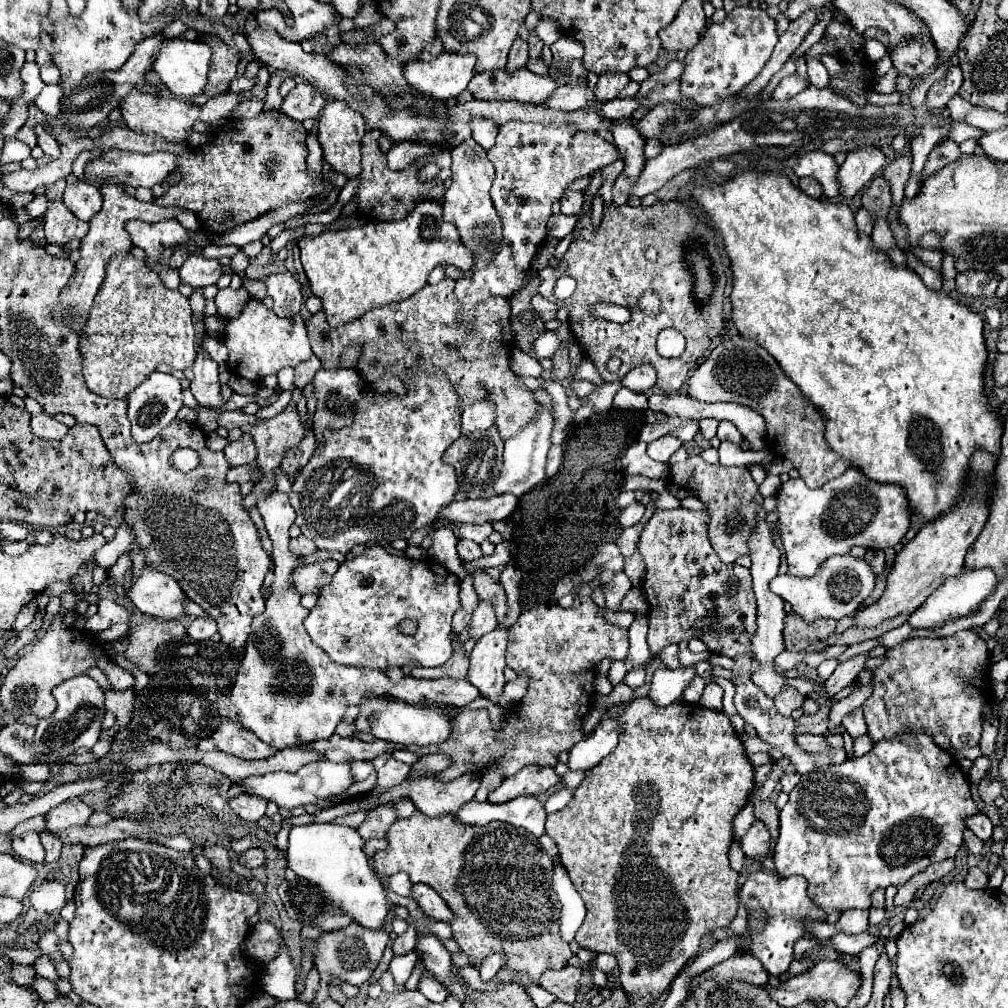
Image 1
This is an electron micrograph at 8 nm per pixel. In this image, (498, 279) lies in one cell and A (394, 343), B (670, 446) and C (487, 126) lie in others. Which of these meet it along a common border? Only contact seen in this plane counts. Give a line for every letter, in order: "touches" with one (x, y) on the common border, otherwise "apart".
A: touches (494, 296)
B: apart
C: touches (495, 139)

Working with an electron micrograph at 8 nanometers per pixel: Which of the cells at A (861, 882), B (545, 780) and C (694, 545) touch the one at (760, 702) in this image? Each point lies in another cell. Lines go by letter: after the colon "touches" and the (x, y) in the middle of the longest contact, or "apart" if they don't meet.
A: touches (824, 766)
B: apart
C: touches (741, 651)

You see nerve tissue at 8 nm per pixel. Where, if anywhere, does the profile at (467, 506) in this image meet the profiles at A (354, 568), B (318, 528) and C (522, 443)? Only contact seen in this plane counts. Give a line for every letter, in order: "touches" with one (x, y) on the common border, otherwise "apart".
A: apart
B: touches (442, 507)
C: touches (500, 493)

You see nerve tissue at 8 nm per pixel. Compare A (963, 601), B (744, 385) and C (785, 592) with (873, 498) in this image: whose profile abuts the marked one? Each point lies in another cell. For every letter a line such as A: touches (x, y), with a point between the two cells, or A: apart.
A: apart
B: touches (824, 483)
C: touches (818, 567)

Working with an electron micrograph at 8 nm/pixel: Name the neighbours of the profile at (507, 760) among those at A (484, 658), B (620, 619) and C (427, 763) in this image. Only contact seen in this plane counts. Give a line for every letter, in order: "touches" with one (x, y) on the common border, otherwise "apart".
A: touches (507, 646)
B: touches (610, 621)
C: touches (449, 762)

